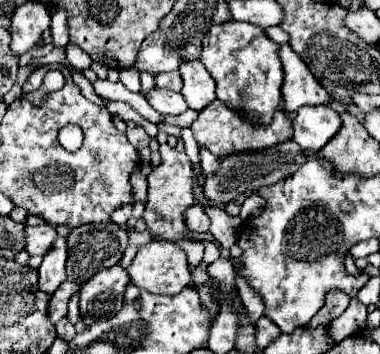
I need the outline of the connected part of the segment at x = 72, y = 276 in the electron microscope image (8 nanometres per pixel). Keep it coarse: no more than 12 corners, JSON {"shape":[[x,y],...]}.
{"shape":[[114,222],[68,234],[66,280],[48,304],[56,324],[82,284],[122,260],[128,232]]}

